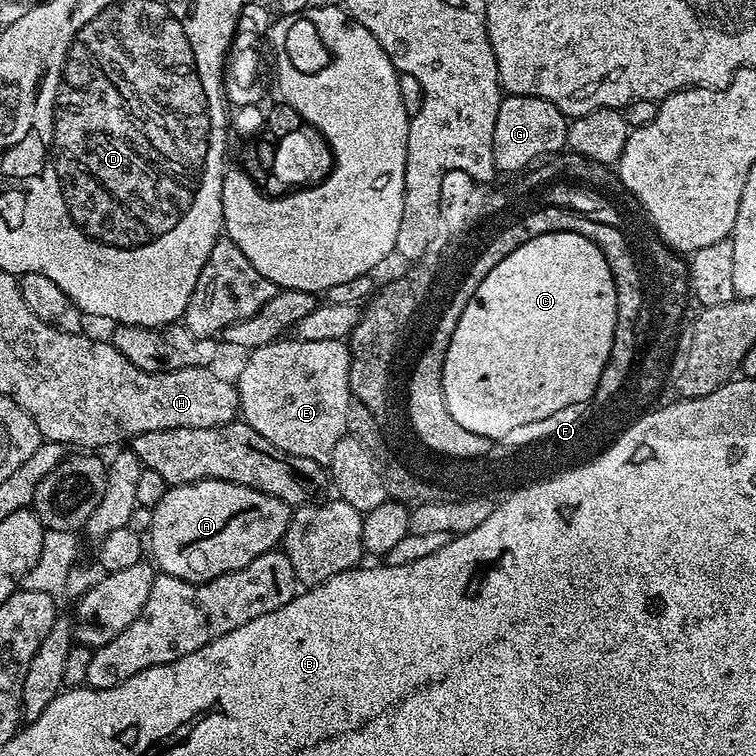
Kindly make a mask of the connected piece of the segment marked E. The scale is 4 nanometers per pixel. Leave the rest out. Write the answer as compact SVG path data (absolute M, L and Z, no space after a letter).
M281 338L266 346L253 348L245 356L248 357L245 358L240 373L234 376L243 423L258 430L266 442L274 442L278 450L286 450L286 454L298 454L298 458L310 458L319 464L331 465L334 446L338 446L341 438L349 435L348 415L353 398L347 343L342 340L306 342Z

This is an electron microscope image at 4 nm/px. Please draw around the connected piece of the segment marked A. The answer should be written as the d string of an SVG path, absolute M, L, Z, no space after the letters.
M225 480L174 484L163 490L165 492L161 494L160 501L151 505L152 521L146 533L146 544L150 556L151 552L153 556L151 559L163 575L182 578L195 584L205 584L222 574L242 570L242 566L250 566L254 558L273 551L283 541L293 514L293 509L286 501Z

